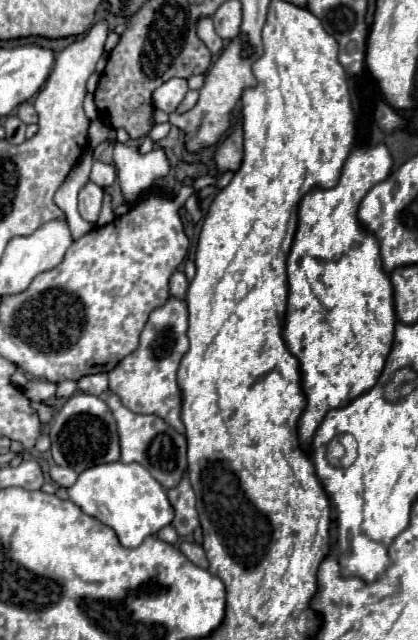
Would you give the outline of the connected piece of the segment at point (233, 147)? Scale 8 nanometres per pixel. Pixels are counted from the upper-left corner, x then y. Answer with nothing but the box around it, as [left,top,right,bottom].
[216,126,242,170]

